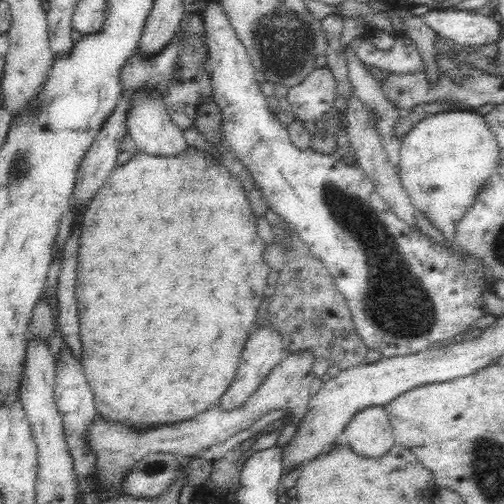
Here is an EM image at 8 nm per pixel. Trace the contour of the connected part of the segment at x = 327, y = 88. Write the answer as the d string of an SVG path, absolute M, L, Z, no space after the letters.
M326 65L314 69L300 84L288 87L286 97L296 118L316 123L334 108L336 96L334 75Z

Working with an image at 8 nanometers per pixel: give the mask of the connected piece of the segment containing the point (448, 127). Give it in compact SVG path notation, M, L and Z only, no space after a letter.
M452 110L444 111L436 114L431 114L418 122L414 122L412 128L401 138L401 145L399 148L399 179L404 192L408 195L412 206L416 212L424 214L426 218L443 234L446 241L452 242L456 234L456 224L466 216L468 208L476 202L476 196L480 192L480 188L484 186L484 182L492 176L498 166L500 158L500 147L498 146L496 137L492 134L492 131L487 126L485 118L477 110Z

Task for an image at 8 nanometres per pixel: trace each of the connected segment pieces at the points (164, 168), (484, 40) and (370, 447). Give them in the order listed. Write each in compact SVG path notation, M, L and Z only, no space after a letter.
M188 146L184 154L170 157L136 151L125 164L114 168L80 215L82 230L77 256L75 293L82 341L81 364L94 395L97 414L106 422L123 422L135 430L190 420L195 415L218 405L222 394L228 390L236 376L242 350L256 322L258 306L261 306L260 302L266 297L264 290L268 286L266 278L270 272L262 258L266 243L256 233L256 216L241 182L226 170L222 162L216 162L213 156L194 147Z
M429 10L422 17L434 34L463 47L494 44L498 38L502 38L502 27L496 19L473 11Z
M369 406L357 412L344 427L337 442L368 458L388 454L395 441L384 406Z

